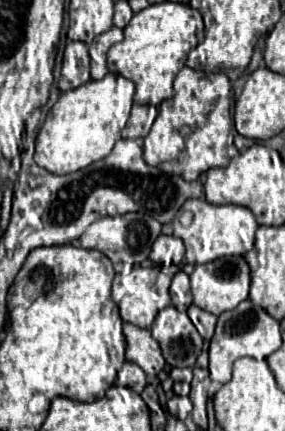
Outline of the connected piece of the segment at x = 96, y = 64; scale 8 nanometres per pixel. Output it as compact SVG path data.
M110 28L108 32L100 34L98 38L94 38L94 42L88 46L90 50L90 68L92 68L92 78L94 80L100 80L106 76L108 68L106 68L106 52L112 44L120 42L122 40L122 30L120 28Z

